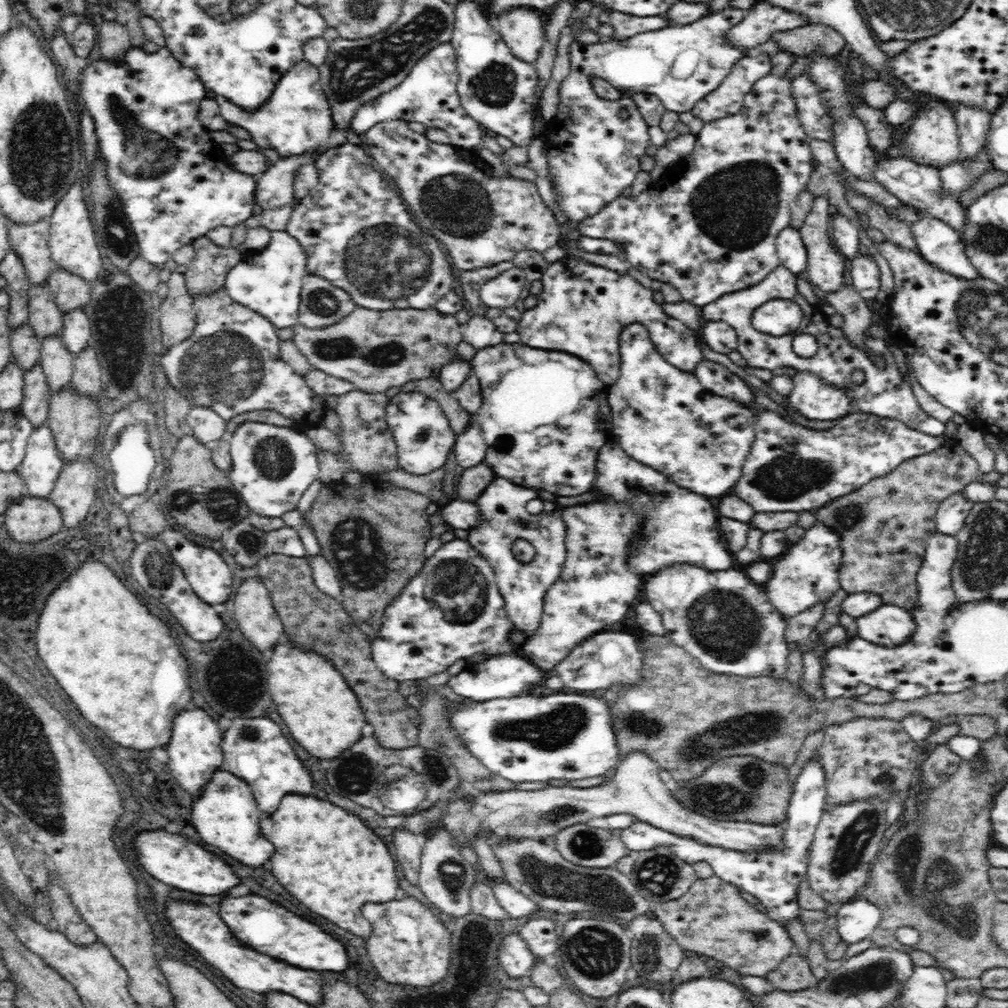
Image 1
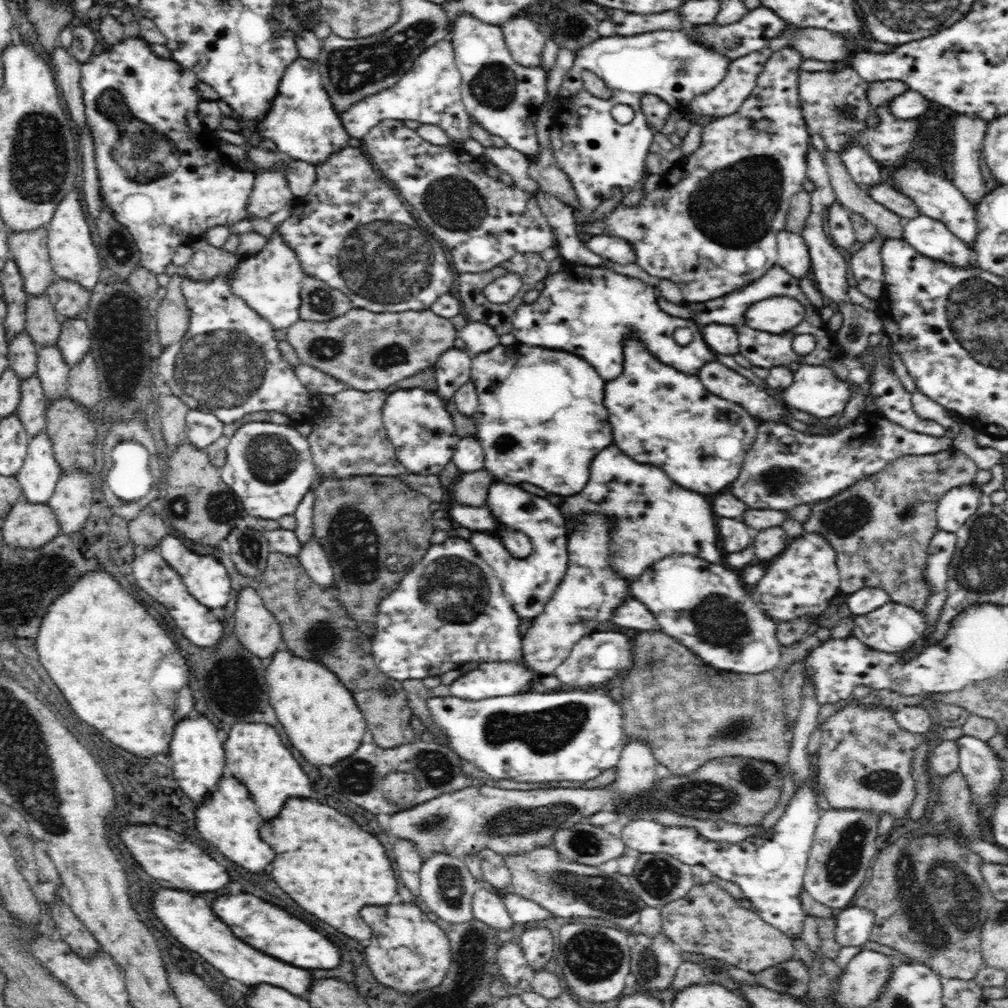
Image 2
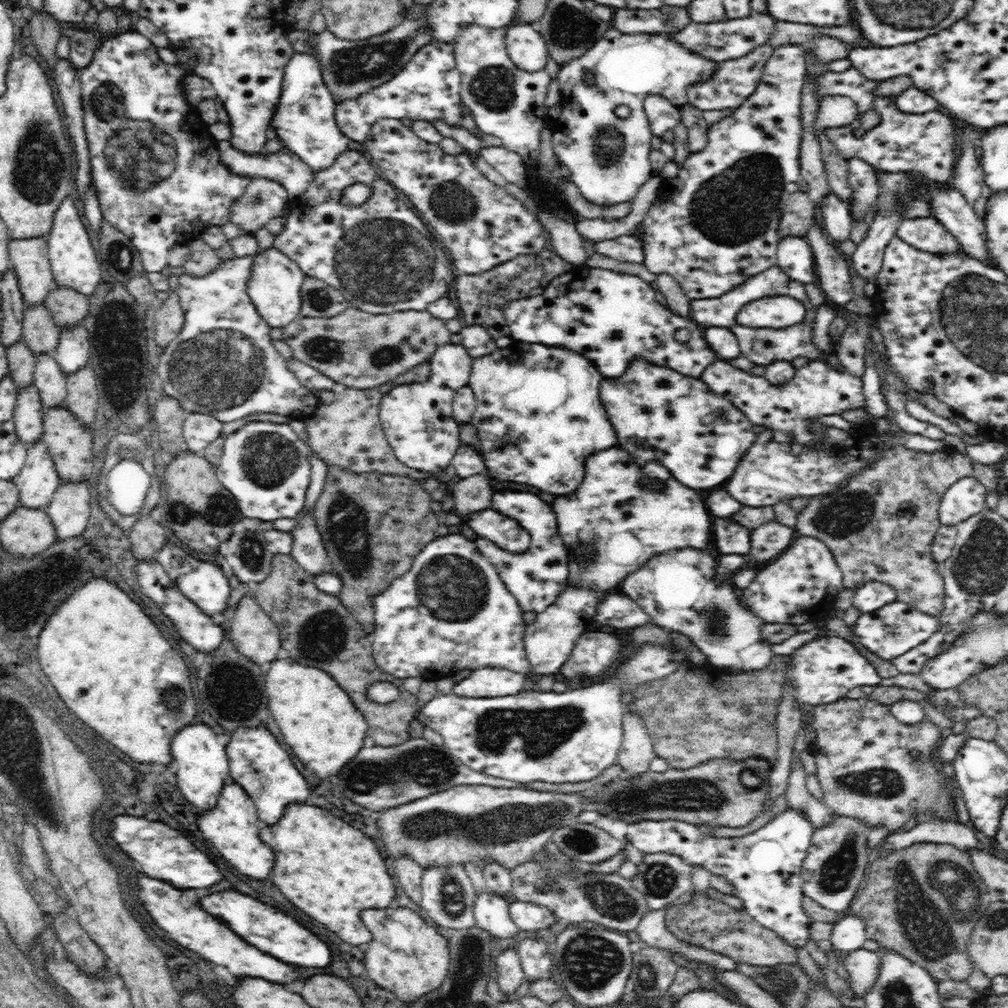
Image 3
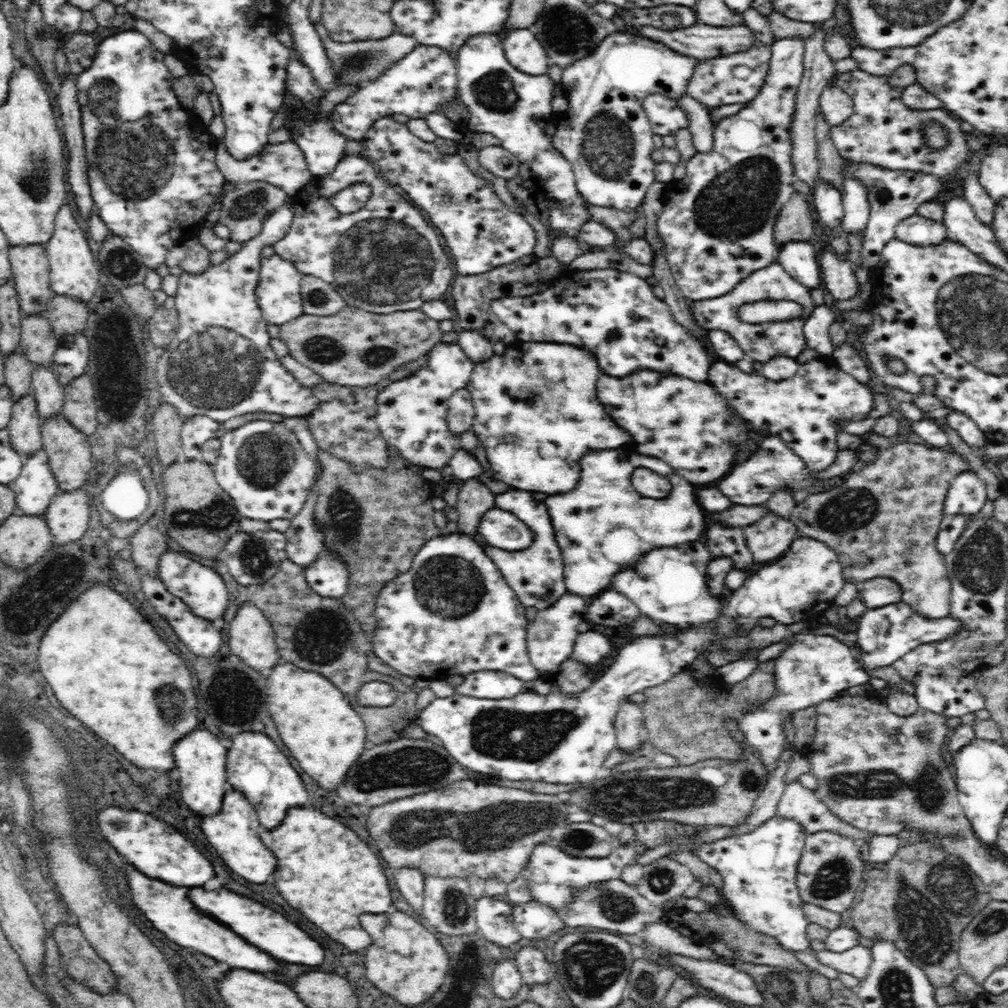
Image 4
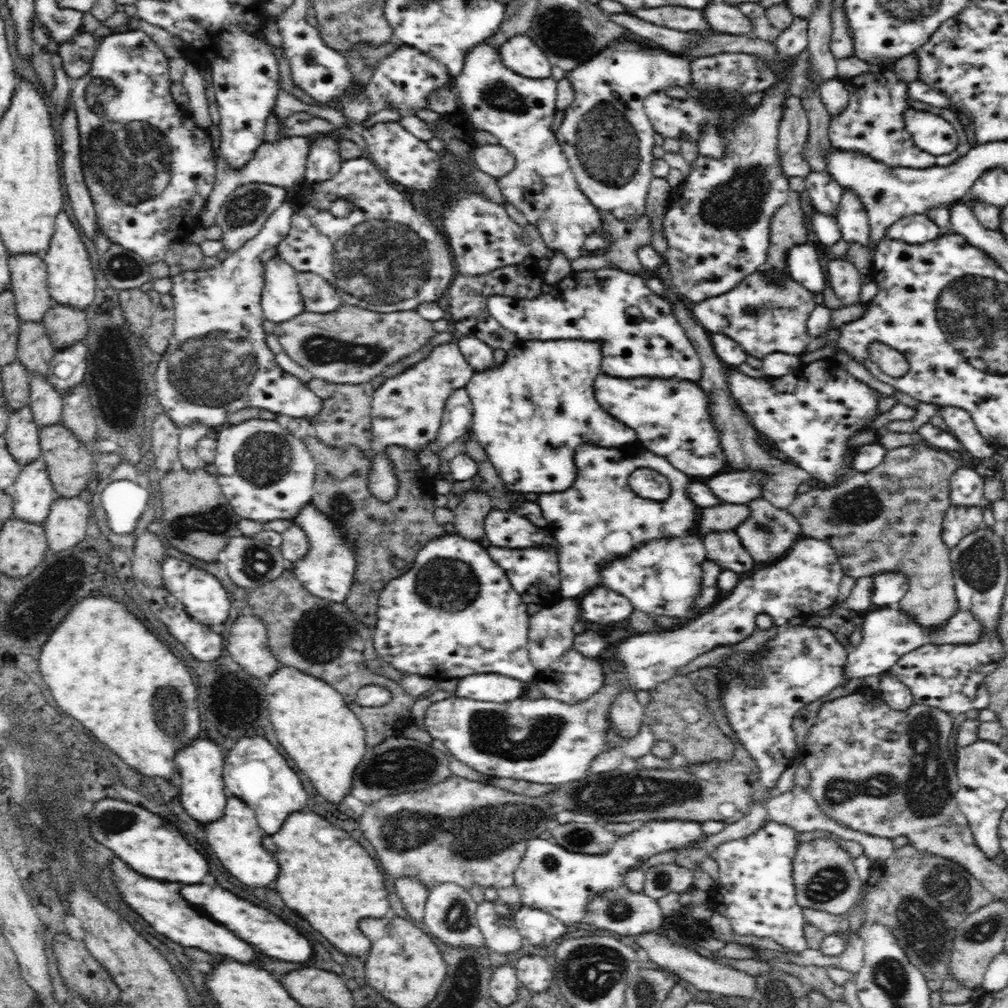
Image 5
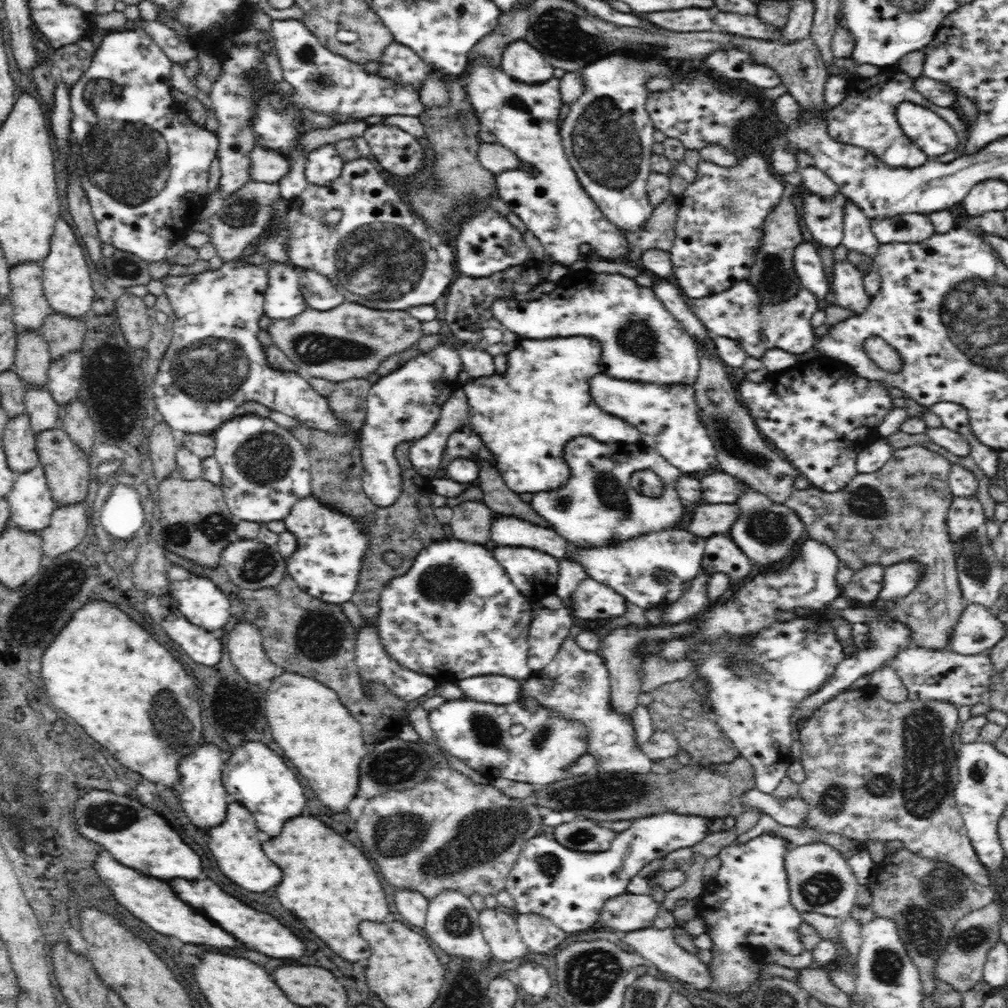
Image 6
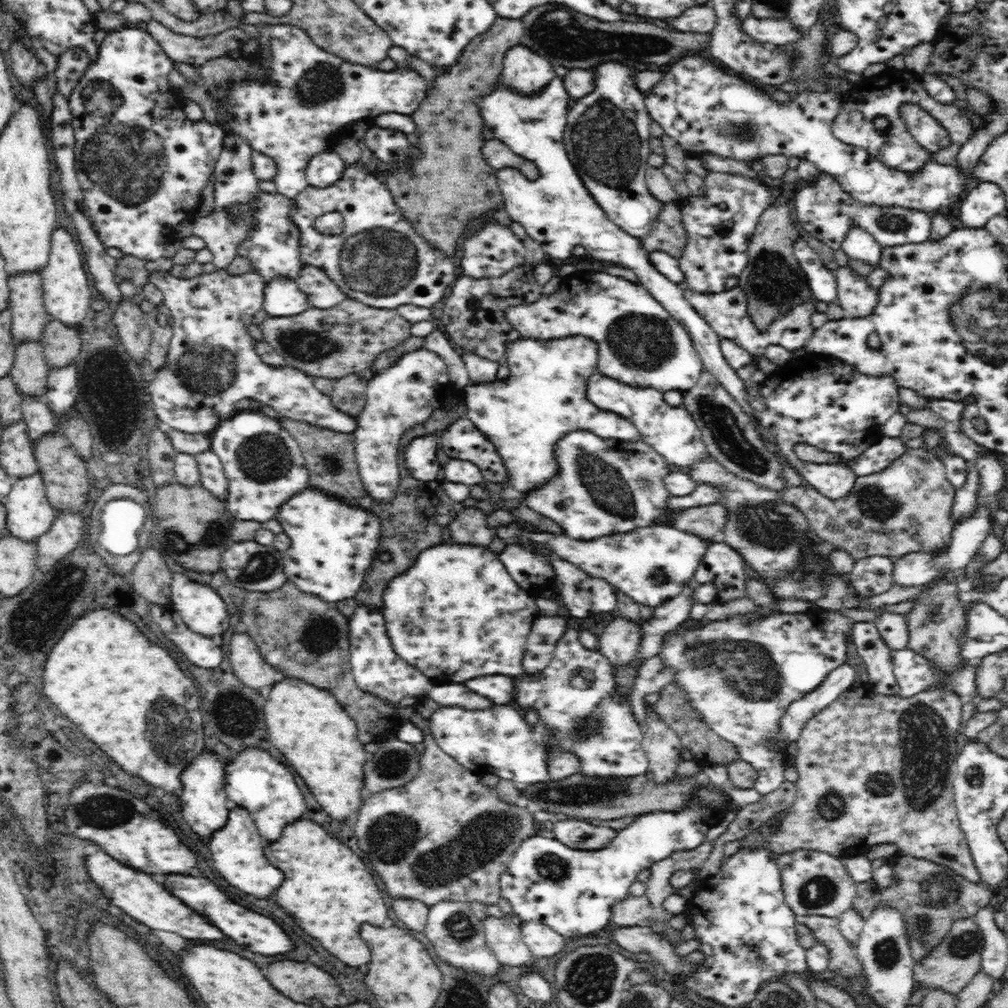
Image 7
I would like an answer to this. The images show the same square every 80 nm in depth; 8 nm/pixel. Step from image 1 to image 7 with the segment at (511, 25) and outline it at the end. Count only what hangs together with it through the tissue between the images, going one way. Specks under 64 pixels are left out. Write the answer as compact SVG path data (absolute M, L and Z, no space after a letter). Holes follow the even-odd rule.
M516 44L506 51L503 58L500 82L514 93L534 95L540 93L556 76L551 62L524 45Z

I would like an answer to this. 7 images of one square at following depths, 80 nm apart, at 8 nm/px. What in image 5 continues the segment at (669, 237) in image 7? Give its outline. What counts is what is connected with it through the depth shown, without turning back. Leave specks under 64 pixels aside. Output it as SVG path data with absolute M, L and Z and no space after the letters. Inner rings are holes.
M602 213L602 227L612 237L608 251L601 255L580 256L570 262L572 272L595 271L608 266L629 273L637 274L646 271L638 258L638 248L650 245L652 242L652 229L650 229L650 217L642 216L634 222L618 220L610 213Z

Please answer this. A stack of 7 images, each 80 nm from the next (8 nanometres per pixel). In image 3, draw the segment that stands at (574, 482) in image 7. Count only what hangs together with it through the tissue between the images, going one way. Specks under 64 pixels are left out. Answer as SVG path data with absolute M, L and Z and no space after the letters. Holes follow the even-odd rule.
M617 447L599 450L588 457L585 462L585 475L581 485L568 496L556 496L551 504L557 515L557 527L564 538L569 555L569 581L578 587L593 590L610 590L617 588L624 578L637 573L650 558L658 554L668 554L676 550L694 549L714 552L712 518L706 510L704 500L693 488L683 485L671 476L670 471L660 461L646 461L644 464L634 460L628 451ZM644 481L662 481L662 490L642 488ZM586 545L594 552L592 562L579 562L575 549Z

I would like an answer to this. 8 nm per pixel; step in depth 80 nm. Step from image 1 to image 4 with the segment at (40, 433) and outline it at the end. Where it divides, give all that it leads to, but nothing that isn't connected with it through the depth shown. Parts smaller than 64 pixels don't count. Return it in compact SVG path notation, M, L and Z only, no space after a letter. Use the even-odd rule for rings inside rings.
M35 451L27 458L18 478L8 484L16 493L19 514L44 516L52 498L60 494L50 466L47 452Z

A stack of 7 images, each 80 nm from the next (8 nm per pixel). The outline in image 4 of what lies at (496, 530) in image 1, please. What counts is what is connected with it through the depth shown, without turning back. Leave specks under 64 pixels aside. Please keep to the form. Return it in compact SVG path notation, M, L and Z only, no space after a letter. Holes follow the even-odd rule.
M509 489L495 495L494 506L515 514L527 528L534 533L534 542L522 551L506 551L488 545L482 546L483 551L491 559L499 570L504 581L515 592L515 596L524 605L534 606L538 611L552 606L564 593L567 592L563 586L565 582L565 558L560 544L554 534L553 522L551 521L548 507L544 508L544 502L532 497L528 491Z

